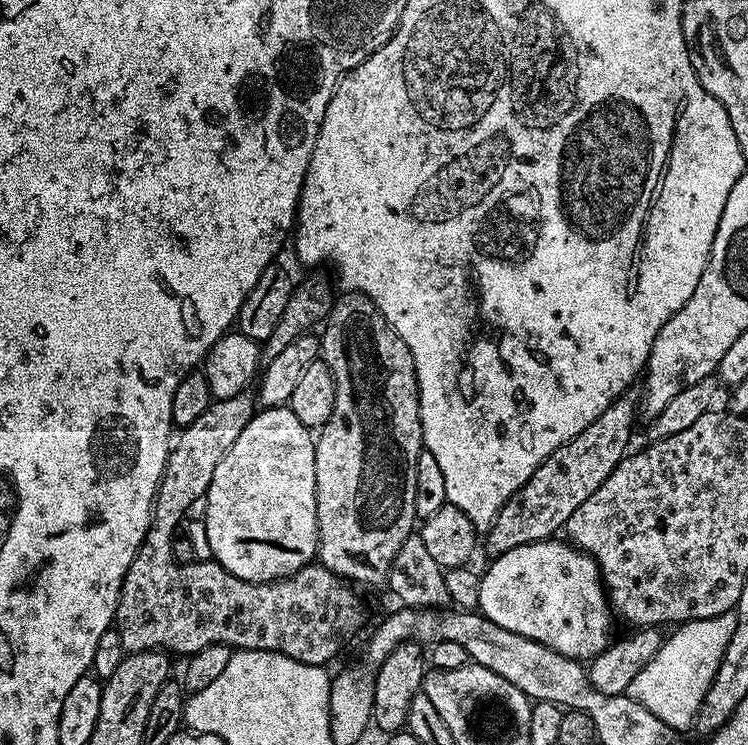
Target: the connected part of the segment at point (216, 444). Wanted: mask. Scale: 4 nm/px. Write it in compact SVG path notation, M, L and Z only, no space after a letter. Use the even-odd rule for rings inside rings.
M245 390L234 398L213 399L206 414L184 428L171 445L164 476L160 479L156 500L152 504L152 517L146 538L137 550L134 562L130 562L130 570L126 570L120 581L120 602L116 605L114 627L118 634L122 634L125 653L163 650L169 654L191 654L211 644L229 644L233 650L266 650L286 654L298 662L324 666L329 663L327 660L332 660L339 654L344 640L350 639L364 620L364 604L356 593L359 591L319 562L307 564L292 576L268 580L263 584L243 580L223 570L212 572L211 563L179 564L174 558L172 539L178 534L179 528L176 527L185 523L190 505L198 498L207 496L218 462L226 458L226 450L234 446L238 434L242 434L246 422L250 422L254 414L254 396L250 393L251 391Z

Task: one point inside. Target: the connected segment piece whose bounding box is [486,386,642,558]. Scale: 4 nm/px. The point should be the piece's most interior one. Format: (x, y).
(538, 511)

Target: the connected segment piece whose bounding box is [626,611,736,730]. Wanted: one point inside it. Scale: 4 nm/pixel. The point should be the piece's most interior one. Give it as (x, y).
(672, 685)

